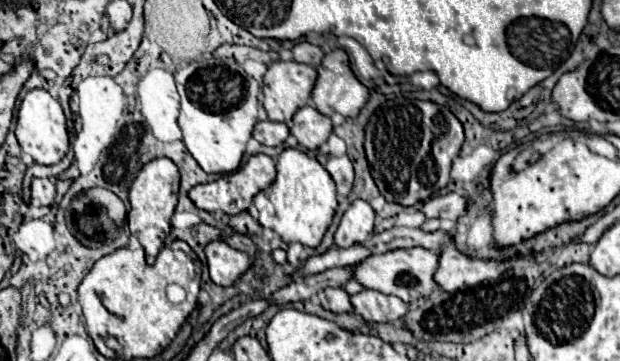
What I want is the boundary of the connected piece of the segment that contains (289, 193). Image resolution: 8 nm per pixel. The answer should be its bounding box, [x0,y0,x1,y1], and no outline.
[254,148,338,248]

